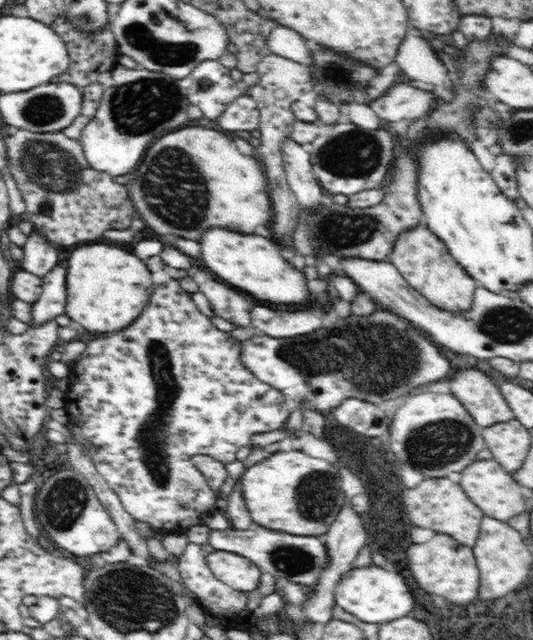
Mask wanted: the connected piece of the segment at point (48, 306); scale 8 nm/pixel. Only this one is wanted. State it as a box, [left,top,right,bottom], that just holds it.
[32,256,67,324]

